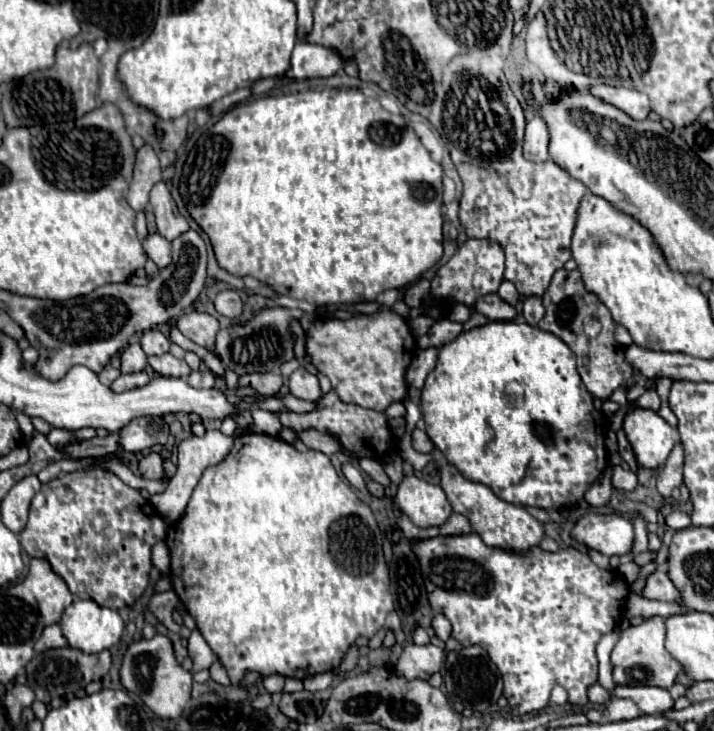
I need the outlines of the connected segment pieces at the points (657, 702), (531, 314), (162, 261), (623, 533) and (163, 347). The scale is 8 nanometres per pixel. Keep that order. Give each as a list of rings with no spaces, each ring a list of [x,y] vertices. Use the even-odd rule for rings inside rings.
[[[616,685],[614,695],[622,699],[634,701],[634,705],[640,709],[640,713],[652,715],[656,711],[668,711],[674,705],[674,699],[666,689],[660,687],[648,687],[648,685]]]
[[[530,295],[524,299],[522,305],[522,315],[526,319],[526,323],[530,325],[538,325],[538,321],[544,317],[544,305],[542,305],[542,297],[538,295]]]
[[[158,233],[146,237],[146,241],[144,241],[144,251],[146,251],[146,255],[148,255],[160,269],[168,267],[170,261],[172,261],[172,257],[170,257],[170,253],[172,253],[170,241],[164,239],[164,237],[158,235]]]
[[[586,513],[576,521],[572,535],[584,547],[596,549],[602,555],[626,555],[634,545],[634,527],[632,521],[624,515],[596,515]]]
[[[158,329],[144,331],[144,335],[140,339],[140,345],[142,345],[146,355],[164,355],[170,349],[170,341]]]

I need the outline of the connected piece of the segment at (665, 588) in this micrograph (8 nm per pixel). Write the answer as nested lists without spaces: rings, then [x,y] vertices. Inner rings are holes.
[[[658,569],[654,575],[648,577],[648,583],[646,583],[642,595],[646,599],[656,599],[656,601],[680,601],[680,591],[670,581],[670,577],[664,569]]]

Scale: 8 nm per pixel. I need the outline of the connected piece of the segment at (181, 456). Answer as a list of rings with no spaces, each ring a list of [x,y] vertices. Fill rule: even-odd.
[[[206,431],[204,437],[188,437],[178,445],[178,471],[176,471],[176,475],[170,479],[166,491],[156,493],[156,495],[150,497],[150,503],[154,505],[154,509],[158,511],[158,515],[164,521],[176,523],[182,517],[182,513],[184,513],[184,509],[190,501],[190,495],[192,495],[200,475],[204,473],[204,469],[210,467],[210,465],[220,463],[228,455],[228,451],[232,449],[232,443],[234,443],[234,439],[226,437],[220,431]]]

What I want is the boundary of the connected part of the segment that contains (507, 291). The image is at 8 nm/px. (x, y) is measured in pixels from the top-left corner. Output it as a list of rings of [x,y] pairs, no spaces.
[[[502,281],[500,289],[498,289],[498,295],[500,295],[502,301],[506,301],[510,305],[518,303],[518,291],[516,291],[516,287],[510,281]]]

